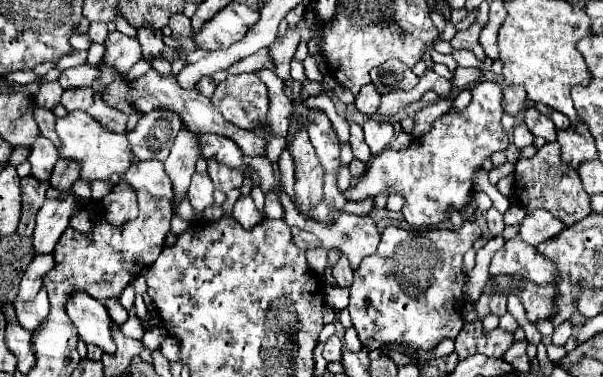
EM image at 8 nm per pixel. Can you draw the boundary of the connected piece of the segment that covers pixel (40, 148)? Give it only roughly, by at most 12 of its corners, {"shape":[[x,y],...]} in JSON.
{"shape":[[37,137],[29,153],[31,175],[47,181],[59,159],[57,147]]}

